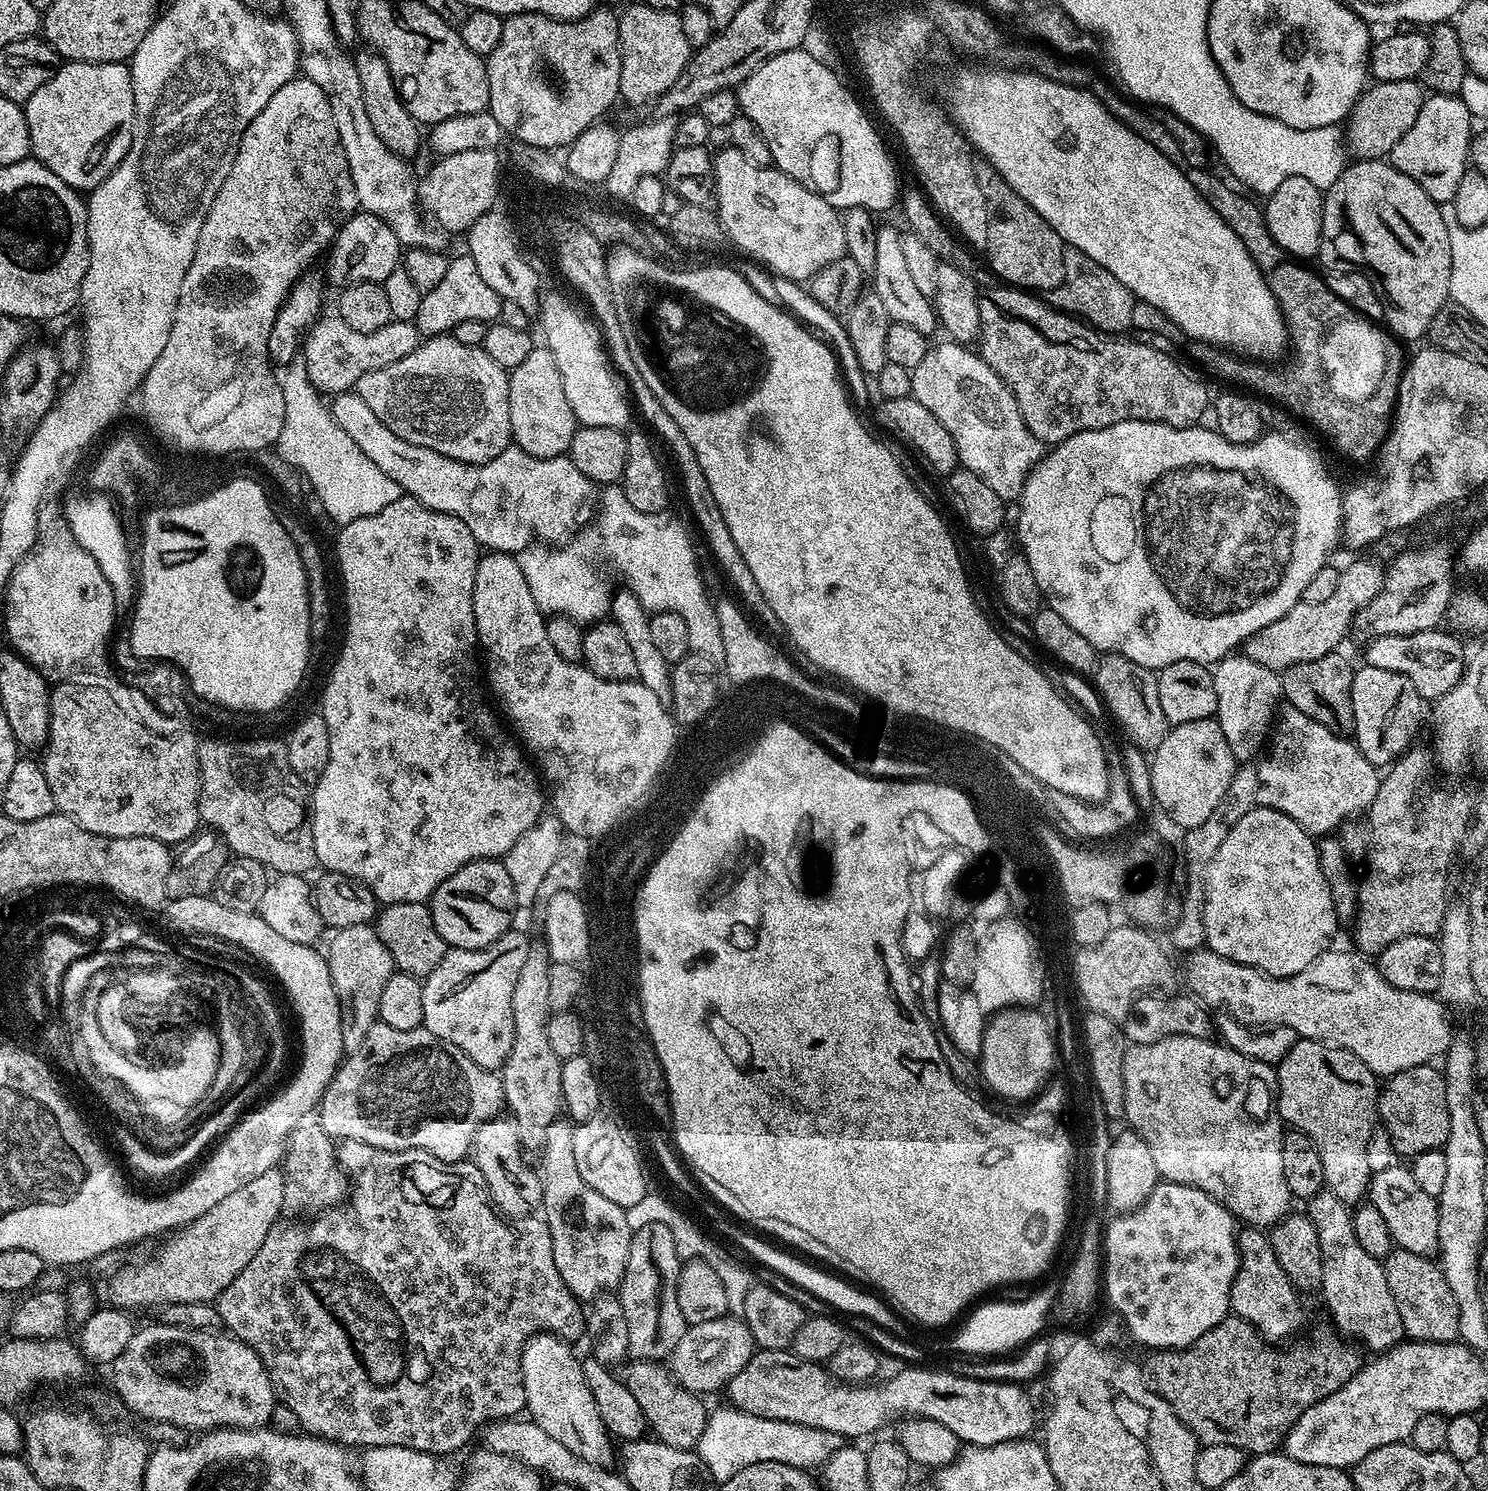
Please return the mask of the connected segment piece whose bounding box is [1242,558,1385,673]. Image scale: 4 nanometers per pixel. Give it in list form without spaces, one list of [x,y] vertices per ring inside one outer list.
[[[1375,559],[1356,560],[1347,569],[1341,571],[1338,578],[1338,590],[1334,590],[1326,602],[1306,602],[1301,600],[1295,604],[1278,622],[1270,622],[1258,634],[1245,640],[1242,645],[1243,655],[1261,663],[1269,670],[1281,673],[1284,669],[1298,662],[1314,662],[1314,658],[1322,658],[1326,654],[1337,651],[1344,640],[1344,635],[1352,628],[1352,620],[1359,617],[1368,603],[1382,590],[1385,569]]]

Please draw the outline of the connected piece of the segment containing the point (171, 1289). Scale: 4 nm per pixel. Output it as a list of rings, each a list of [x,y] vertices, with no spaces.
[[[274,1167],[266,1170],[266,1174],[258,1174],[254,1182],[246,1182],[242,1190],[234,1190],[230,1198],[222,1198],[202,1218],[179,1229],[169,1239],[173,1240],[162,1245],[145,1264],[137,1268],[124,1266],[113,1273],[108,1288],[111,1303],[132,1314],[139,1308],[159,1310],[174,1302],[213,1303],[246,1270],[250,1258],[262,1250],[266,1234],[270,1234],[284,1211],[284,1174]]]

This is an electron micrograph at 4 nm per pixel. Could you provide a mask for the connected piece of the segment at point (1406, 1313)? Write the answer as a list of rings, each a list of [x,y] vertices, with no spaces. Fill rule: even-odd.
[[[1393,1247],[1392,1252],[1382,1262],[1386,1274],[1386,1286],[1390,1286],[1390,1294],[1394,1294],[1394,1306],[1398,1306],[1398,1318],[1402,1318],[1404,1335],[1409,1341],[1421,1340],[1435,1344],[1455,1344],[1458,1340],[1458,1302],[1454,1302],[1454,1294],[1442,1274],[1439,1263],[1435,1259],[1410,1254],[1410,1250]]]

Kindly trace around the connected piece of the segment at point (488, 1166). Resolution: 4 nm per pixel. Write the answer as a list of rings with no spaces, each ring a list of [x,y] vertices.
[[[512,1118],[504,1119],[488,1120],[477,1130],[473,1140],[472,1160],[486,1178],[488,1192],[497,1209],[505,1217],[522,1218],[531,1209],[531,1204],[539,1205],[542,1202],[541,1175],[537,1171],[535,1173],[522,1158],[524,1147],[517,1124]]]

